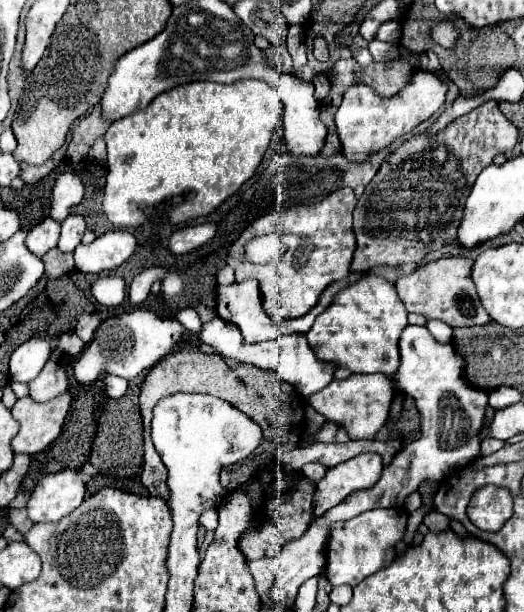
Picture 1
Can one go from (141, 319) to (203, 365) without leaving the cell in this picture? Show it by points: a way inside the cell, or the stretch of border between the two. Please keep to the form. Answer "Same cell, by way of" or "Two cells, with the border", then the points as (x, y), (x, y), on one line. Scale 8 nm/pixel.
Two cells, with the border (145, 374), (151, 371), (159, 362), (170, 357), (170, 355), (186, 349), (195, 352), (200, 351)

